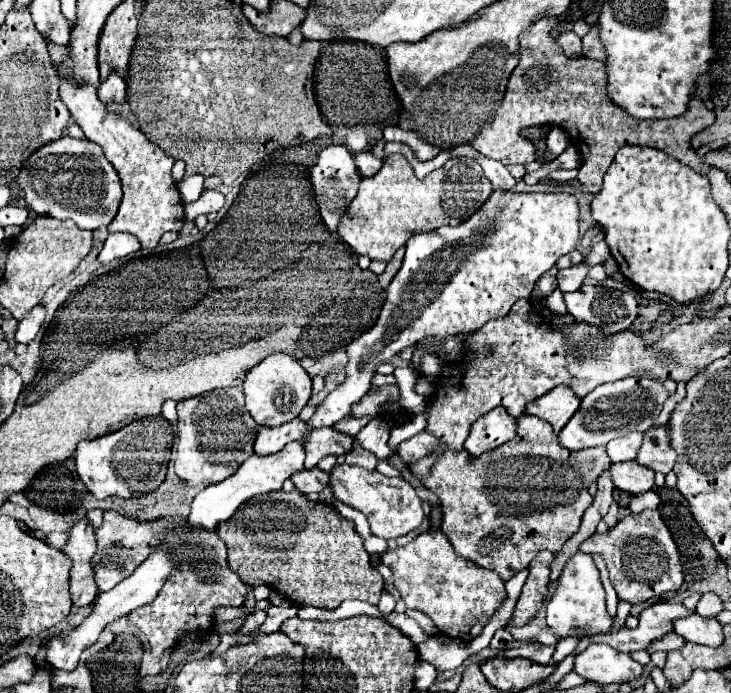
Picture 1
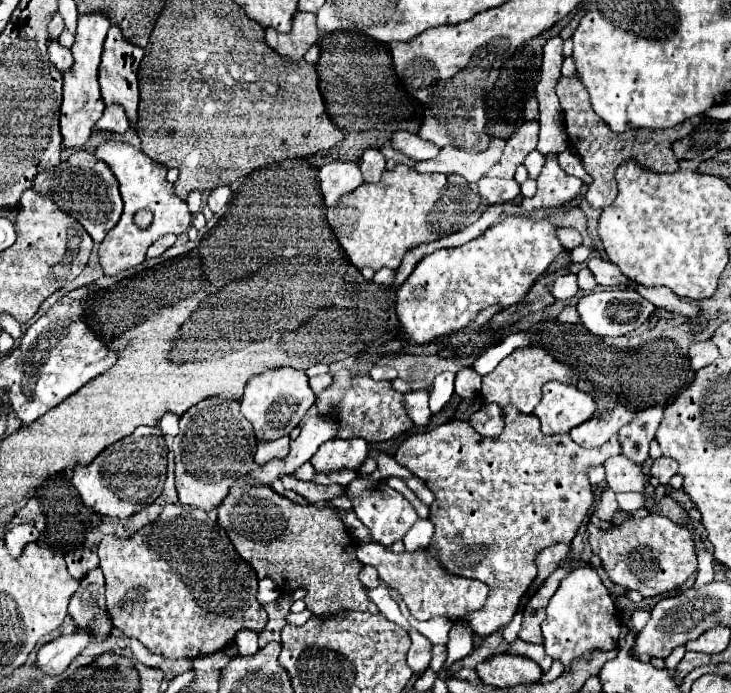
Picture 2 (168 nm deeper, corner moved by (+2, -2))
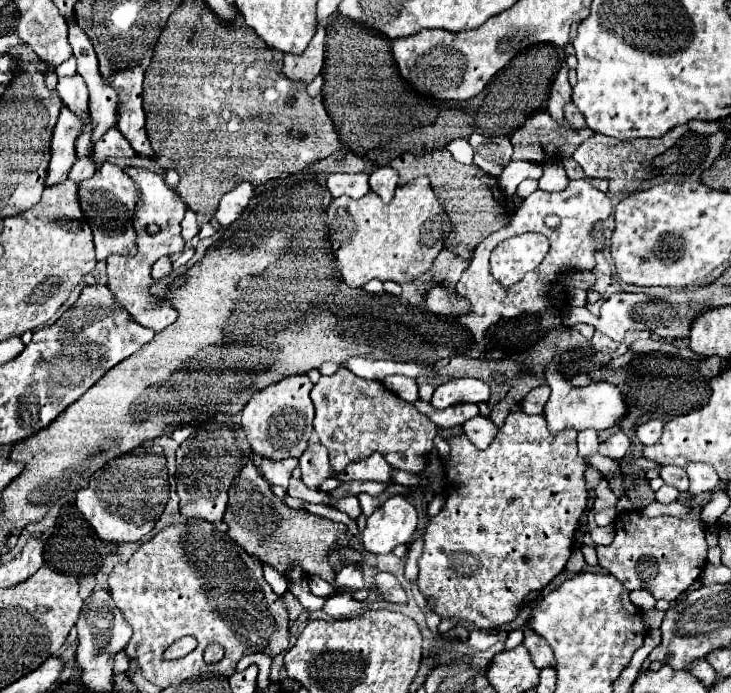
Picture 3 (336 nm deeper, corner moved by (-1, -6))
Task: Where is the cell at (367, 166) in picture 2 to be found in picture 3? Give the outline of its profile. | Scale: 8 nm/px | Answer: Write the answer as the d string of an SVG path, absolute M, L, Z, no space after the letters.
M381 166L369 174L369 186L383 198L383 202L389 202L397 188L397 172L391 166Z

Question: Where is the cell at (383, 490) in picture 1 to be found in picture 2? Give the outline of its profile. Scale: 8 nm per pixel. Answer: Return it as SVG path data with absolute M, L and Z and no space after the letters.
M356 478L354 482L350 482L346 486L346 494L354 504L354 512L356 516L362 520L362 524L370 530L370 540L378 542L386 548L390 548L396 540L404 538L404 534L414 526L414 522L418 520L412 504L396 490L392 490L388 484L384 482L372 482L372 480L364 480L364 478Z

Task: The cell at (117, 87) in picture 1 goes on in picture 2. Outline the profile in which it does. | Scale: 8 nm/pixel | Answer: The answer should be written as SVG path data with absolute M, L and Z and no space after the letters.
M114 104L114 106L106 106L102 118L94 124L94 132L118 132L124 134L130 128L128 118L122 110L122 106Z

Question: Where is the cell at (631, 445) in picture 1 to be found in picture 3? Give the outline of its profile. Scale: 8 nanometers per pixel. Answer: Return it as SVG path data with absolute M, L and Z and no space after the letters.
M649 420L649 422L643 422L643 424L639 424L637 430L635 430L639 442L645 444L645 446L655 444L655 442L661 438L661 432L663 432L663 422L661 422L661 420Z

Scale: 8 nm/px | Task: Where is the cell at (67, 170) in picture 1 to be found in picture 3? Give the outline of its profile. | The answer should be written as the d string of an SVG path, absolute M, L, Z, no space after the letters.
M103 162L95 168L95 174L89 180L79 182L77 192L81 210L89 228L93 230L97 260L105 260L109 254L125 254L135 250L135 232L133 232L133 218L135 218L135 204L137 204L137 188L127 178L127 174L113 162Z

